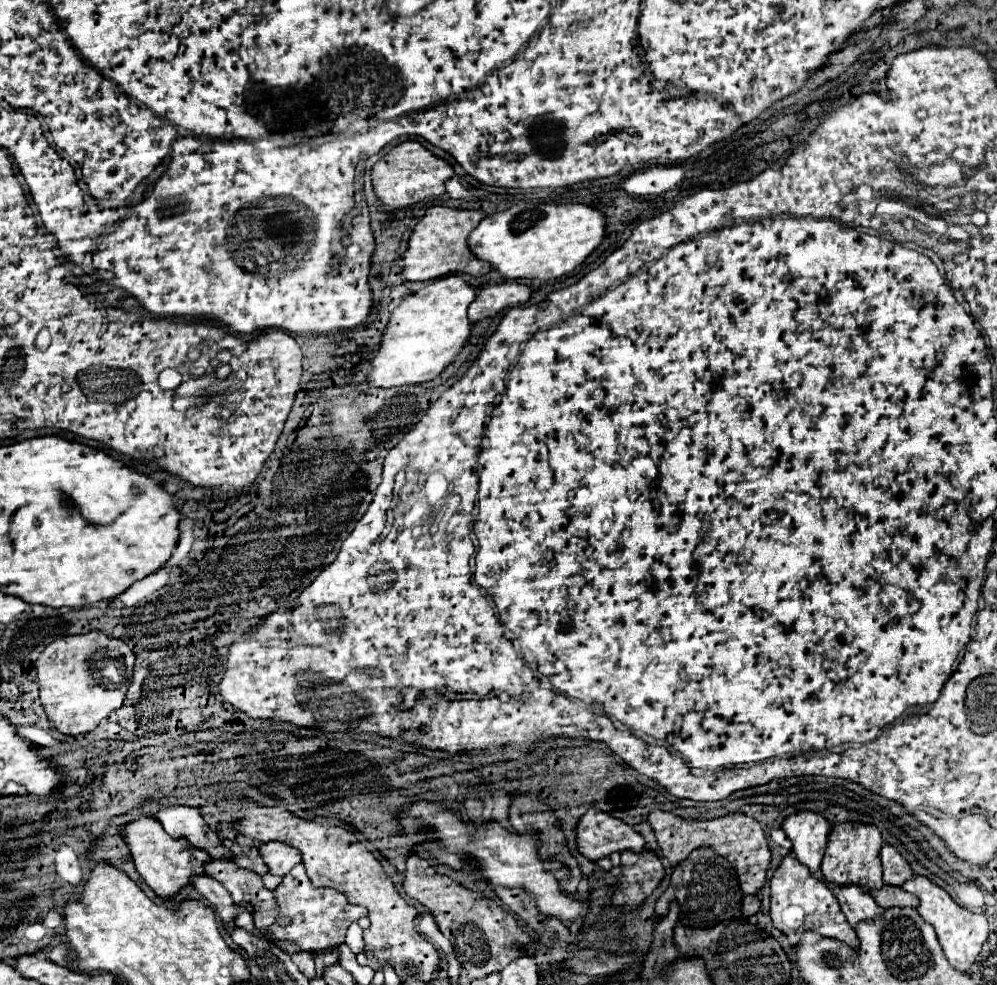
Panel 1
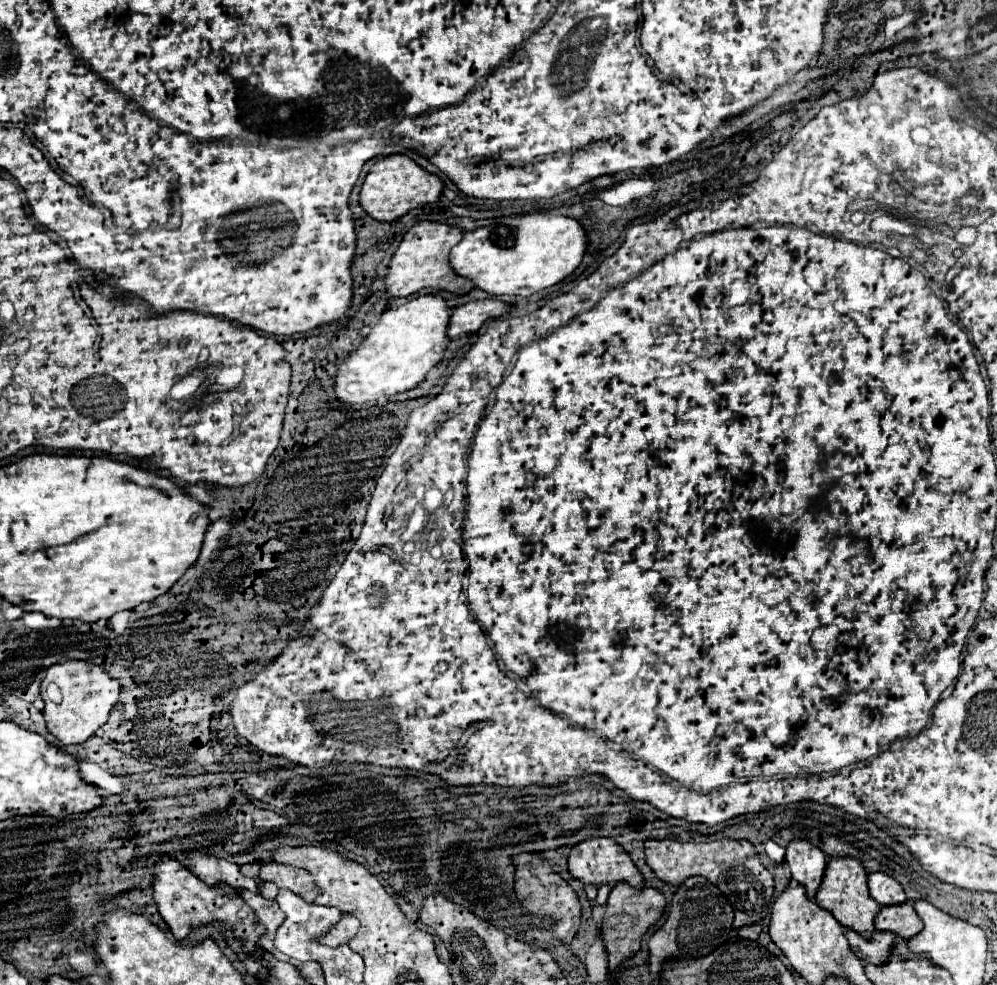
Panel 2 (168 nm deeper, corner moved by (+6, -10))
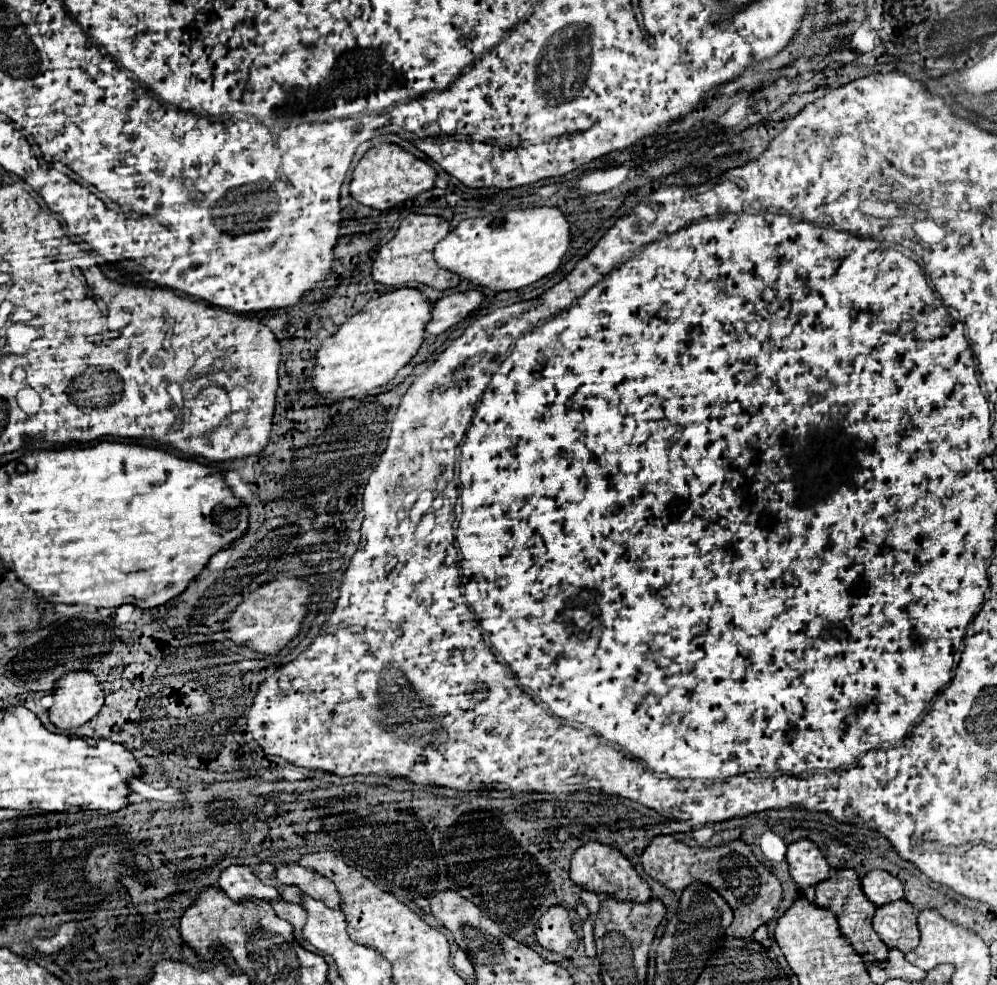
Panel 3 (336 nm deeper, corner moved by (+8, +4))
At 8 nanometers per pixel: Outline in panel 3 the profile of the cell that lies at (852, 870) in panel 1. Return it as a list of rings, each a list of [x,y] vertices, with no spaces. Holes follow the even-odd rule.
[[[838,870],[830,880],[818,884],[816,886],[816,906],[822,906],[836,916],[838,926],[840,926],[840,934],[844,938],[848,938],[848,942],[852,944],[852,948],[860,956],[870,958],[870,960],[864,960],[864,962],[882,964],[882,962],[888,960],[888,948],[884,946],[884,942],[880,942],[878,934],[872,928],[872,918],[874,918],[876,908],[872,908],[872,904],[864,896],[862,886],[860,886],[860,878],[854,870]]]

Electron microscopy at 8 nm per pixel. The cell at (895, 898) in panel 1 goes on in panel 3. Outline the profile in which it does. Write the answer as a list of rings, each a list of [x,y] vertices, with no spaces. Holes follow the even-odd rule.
[[[906,900],[880,906],[874,916],[874,930],[888,948],[898,948],[904,954],[918,946],[916,912]]]

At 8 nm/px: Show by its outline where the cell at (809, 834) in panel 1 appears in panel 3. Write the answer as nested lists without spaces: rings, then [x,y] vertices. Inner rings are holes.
[[[798,840],[788,846],[786,862],[790,866],[790,876],[800,888],[800,892],[814,902],[812,888],[830,878],[830,866],[822,852],[810,840]]]

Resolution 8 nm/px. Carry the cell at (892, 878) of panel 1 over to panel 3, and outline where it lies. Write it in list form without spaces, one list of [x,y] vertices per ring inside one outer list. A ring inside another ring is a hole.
[[[872,870],[872,872],[868,872],[862,878],[862,890],[864,890],[866,898],[876,908],[904,898],[902,882],[896,876],[884,872],[884,870]]]

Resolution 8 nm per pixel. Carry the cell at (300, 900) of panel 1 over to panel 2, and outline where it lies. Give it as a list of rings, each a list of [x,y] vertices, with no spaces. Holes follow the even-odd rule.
[[[342,914],[340,920],[338,920],[326,934],[318,936],[316,940],[318,940],[320,944],[328,946],[328,948],[338,948],[338,946],[342,946],[342,944],[348,944],[350,938],[358,932],[358,928],[360,928],[360,922],[358,922],[356,916],[352,916],[352,914]]]

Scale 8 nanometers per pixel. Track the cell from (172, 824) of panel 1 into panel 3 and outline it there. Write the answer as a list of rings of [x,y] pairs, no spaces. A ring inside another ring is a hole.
[[[230,866],[220,876],[220,888],[228,894],[230,900],[242,902],[242,900],[264,900],[274,902],[280,900],[280,894],[276,888],[266,886],[260,878],[254,876],[254,872],[246,866]]]

